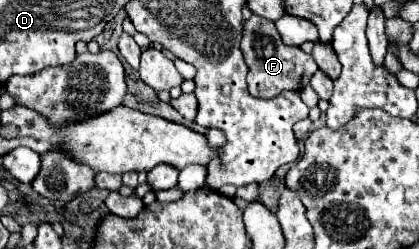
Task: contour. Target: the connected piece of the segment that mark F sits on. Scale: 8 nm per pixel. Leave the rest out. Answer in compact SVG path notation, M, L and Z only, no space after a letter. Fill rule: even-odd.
M252 16L248 22L244 22L242 54L248 64L248 90L254 98L274 98L282 90L302 90L318 70L310 54L304 54L300 48L286 46L274 22L260 16Z

